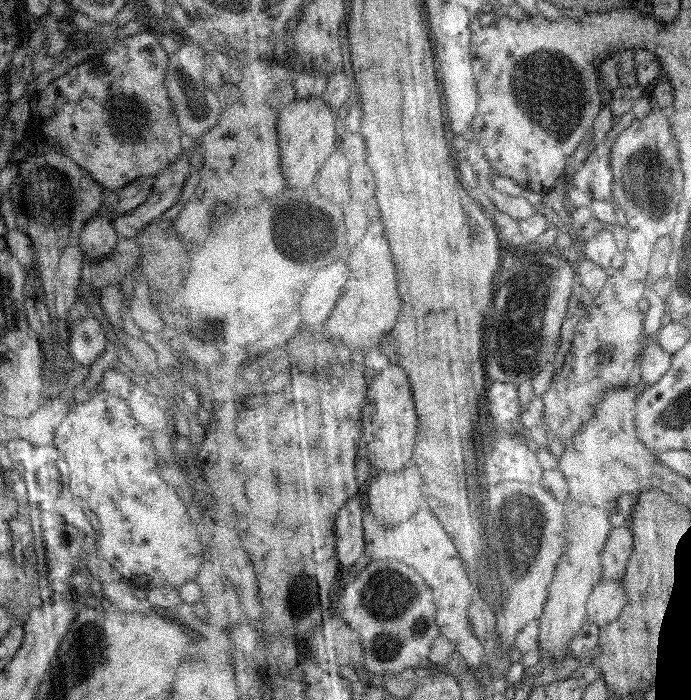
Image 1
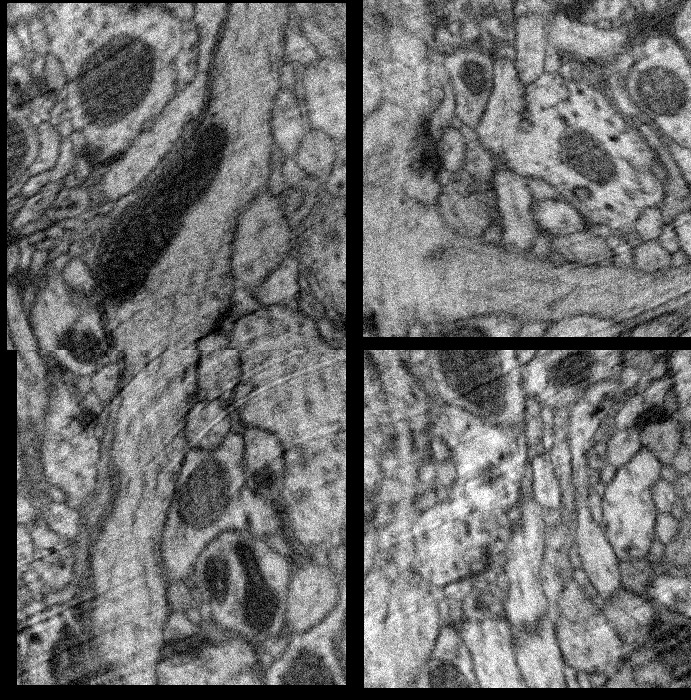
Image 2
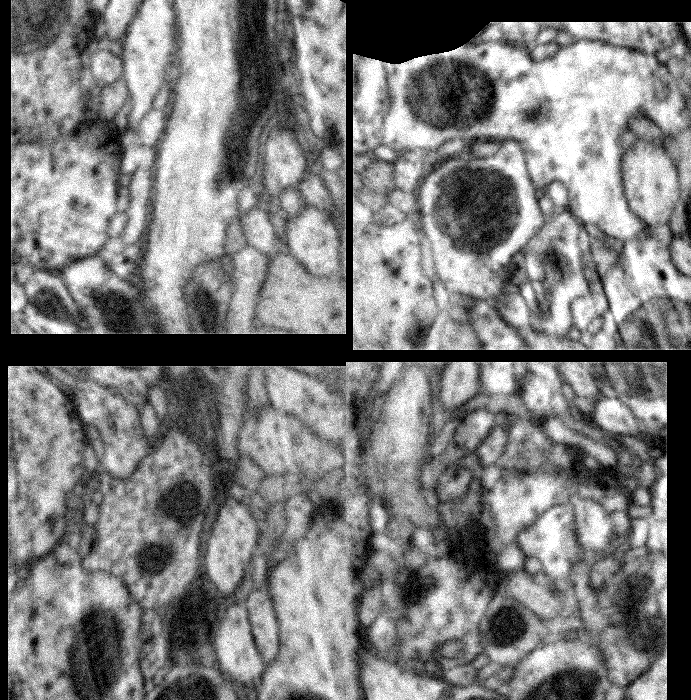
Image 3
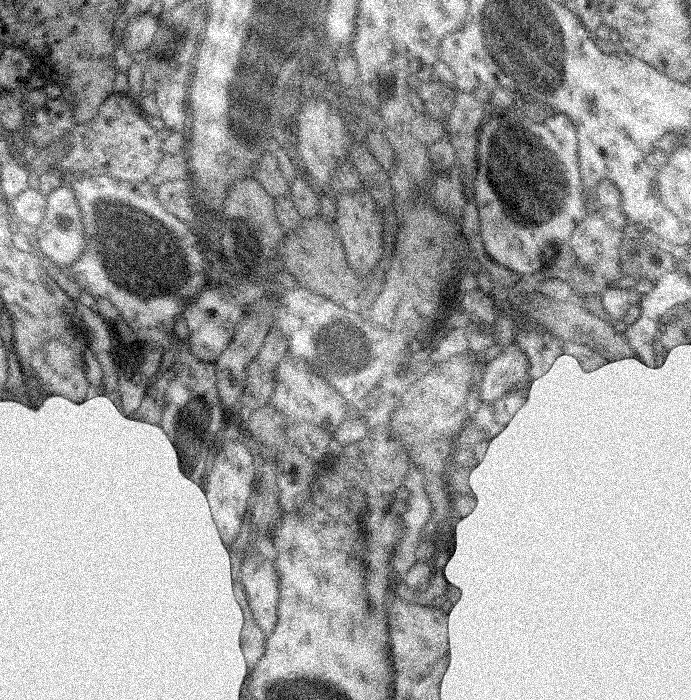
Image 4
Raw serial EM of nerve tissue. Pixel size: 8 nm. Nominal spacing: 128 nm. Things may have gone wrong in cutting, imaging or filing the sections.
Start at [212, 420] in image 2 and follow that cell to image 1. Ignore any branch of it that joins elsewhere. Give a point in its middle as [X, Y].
[393, 497]

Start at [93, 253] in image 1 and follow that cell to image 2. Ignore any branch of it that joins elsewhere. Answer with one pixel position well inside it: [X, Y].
[561, 217]

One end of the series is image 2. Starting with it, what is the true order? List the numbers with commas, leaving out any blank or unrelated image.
2, 1, 3, 4

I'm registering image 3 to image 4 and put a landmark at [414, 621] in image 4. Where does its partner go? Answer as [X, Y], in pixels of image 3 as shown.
[385, 669]

